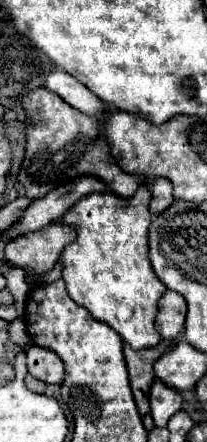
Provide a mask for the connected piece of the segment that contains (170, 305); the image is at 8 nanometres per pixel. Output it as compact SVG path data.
M167 290L165 296L159 300L159 314L157 314L157 332L165 340L175 340L185 326L185 300L173 290Z

